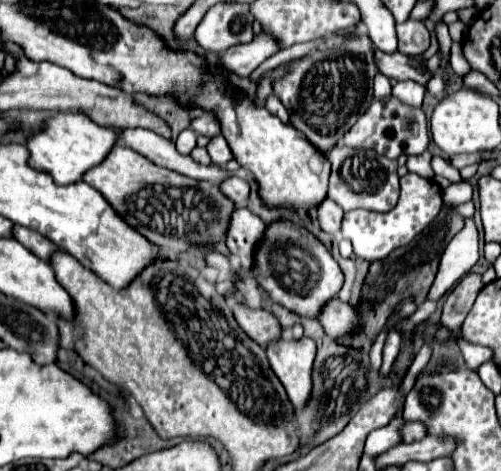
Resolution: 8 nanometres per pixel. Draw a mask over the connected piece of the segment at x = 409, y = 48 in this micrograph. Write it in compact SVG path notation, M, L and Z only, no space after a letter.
M405 20L397 24L397 36L399 36L399 52L403 54L421 54L431 44L431 32L427 30L425 22L421 20Z

